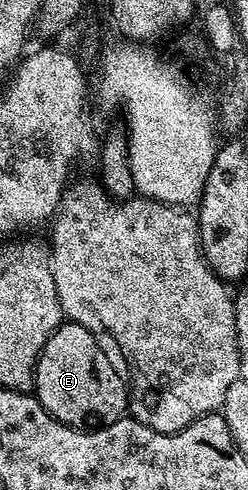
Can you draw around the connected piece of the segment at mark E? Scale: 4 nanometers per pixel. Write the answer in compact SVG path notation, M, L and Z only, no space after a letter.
M73 322L63 323L61 328L54 331L52 338L48 338L38 364L34 367L32 388L42 407L61 424L68 424L79 430L93 430L107 424L114 424L123 419L128 408L127 381L126 384L122 381L121 374L114 369L114 364L106 357L105 350L94 340L97 340L95 333L84 326Z

